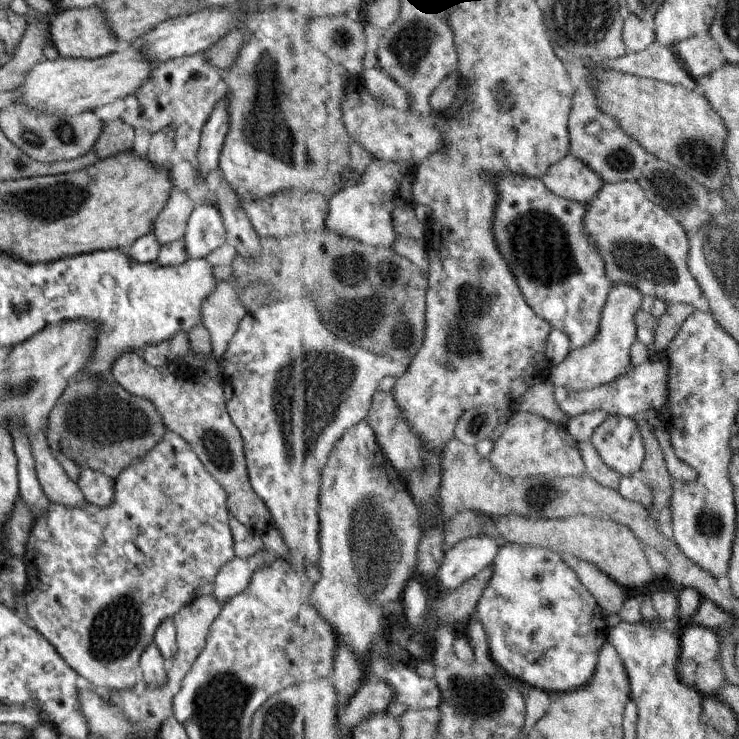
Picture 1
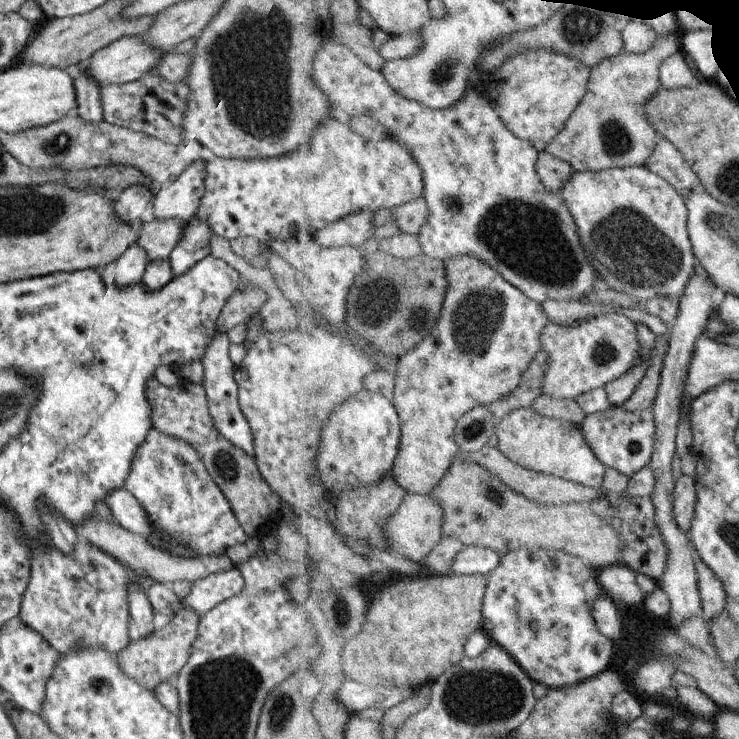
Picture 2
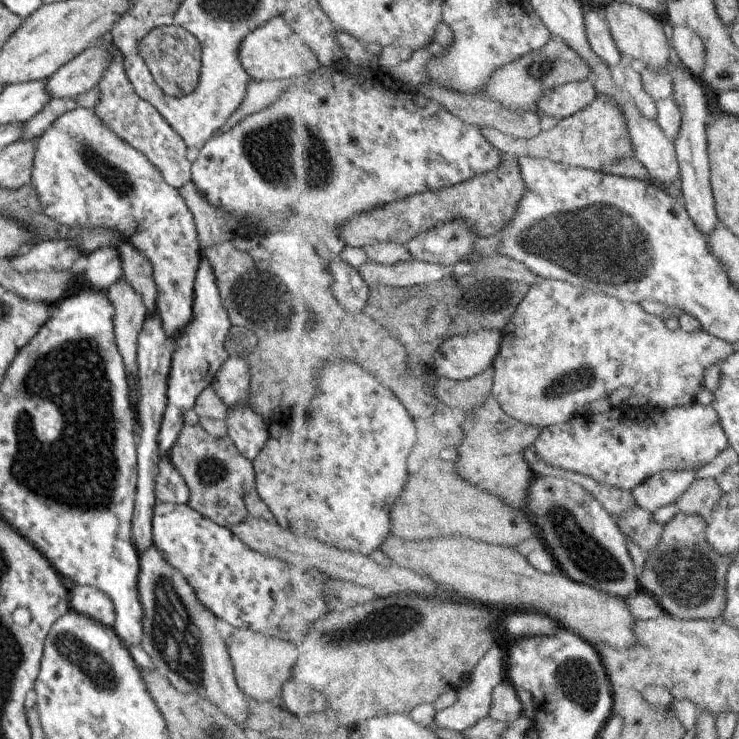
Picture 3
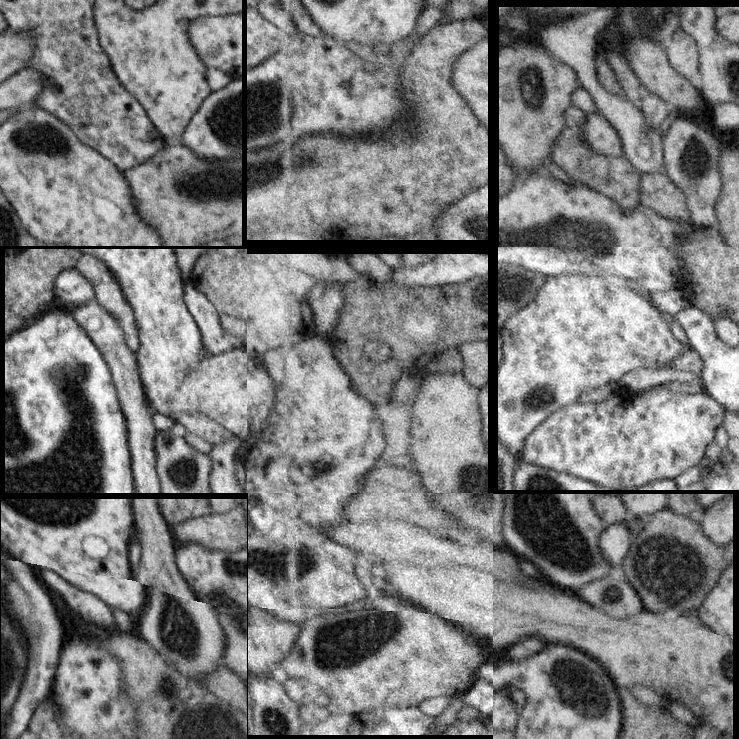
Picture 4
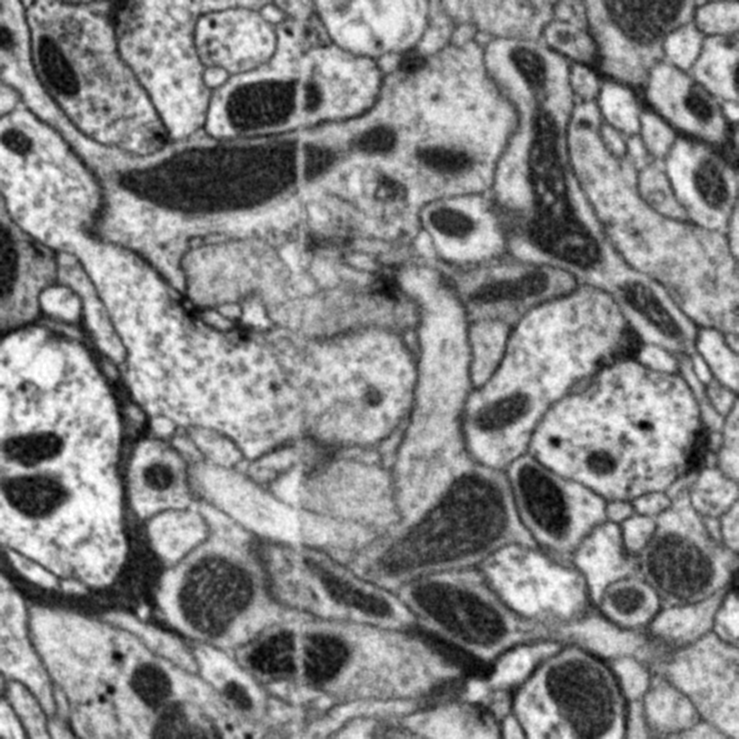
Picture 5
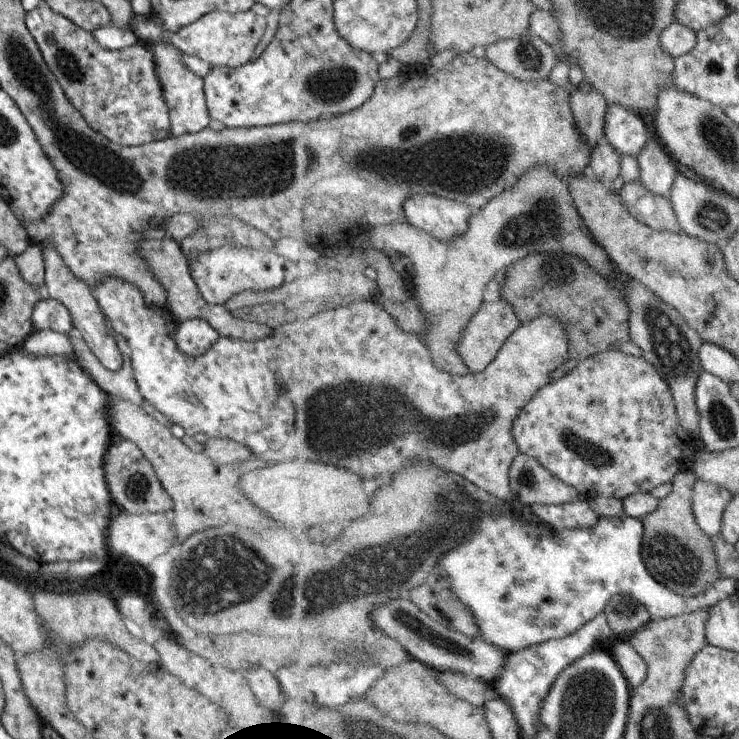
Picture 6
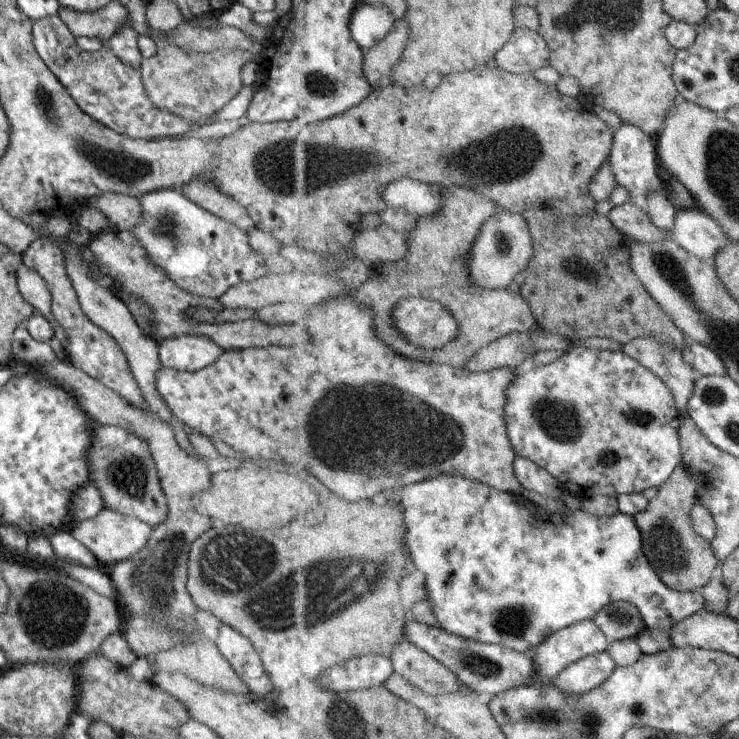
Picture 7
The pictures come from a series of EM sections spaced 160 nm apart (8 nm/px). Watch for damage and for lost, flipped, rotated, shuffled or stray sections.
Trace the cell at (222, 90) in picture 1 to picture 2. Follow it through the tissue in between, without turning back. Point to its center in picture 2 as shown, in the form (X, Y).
(156, 107)

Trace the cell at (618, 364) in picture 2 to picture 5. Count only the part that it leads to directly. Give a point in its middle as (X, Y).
(557, 345)

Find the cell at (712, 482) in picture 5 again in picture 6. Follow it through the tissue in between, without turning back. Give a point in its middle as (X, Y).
(711, 501)

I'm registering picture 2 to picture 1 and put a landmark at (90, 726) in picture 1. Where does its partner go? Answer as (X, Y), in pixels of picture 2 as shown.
(93, 721)

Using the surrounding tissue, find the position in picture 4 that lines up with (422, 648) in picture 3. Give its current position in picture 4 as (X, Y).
(431, 645)

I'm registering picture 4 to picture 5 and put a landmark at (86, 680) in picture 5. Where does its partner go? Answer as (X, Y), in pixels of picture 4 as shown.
(95, 687)

